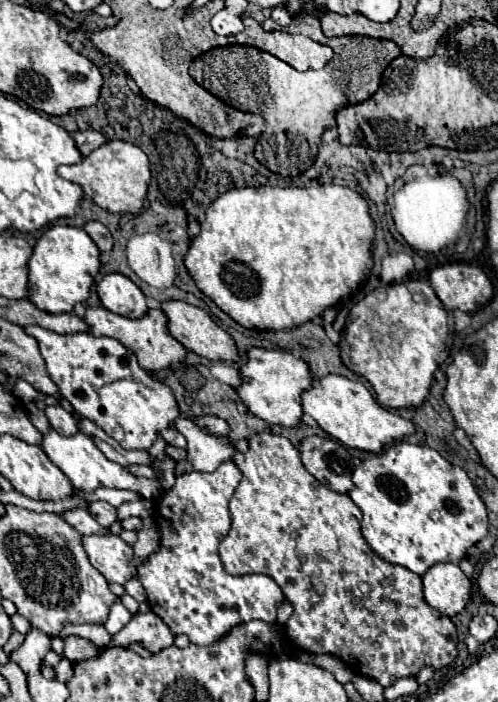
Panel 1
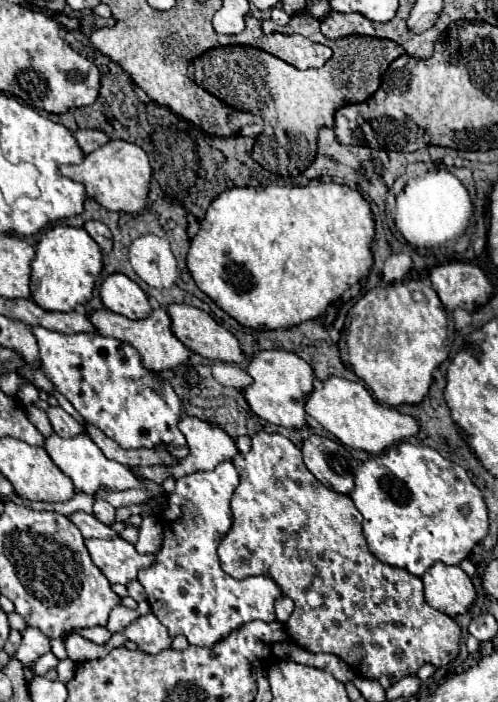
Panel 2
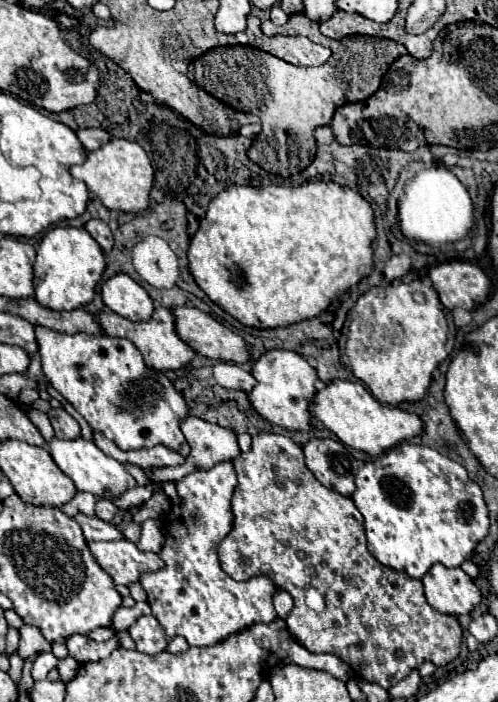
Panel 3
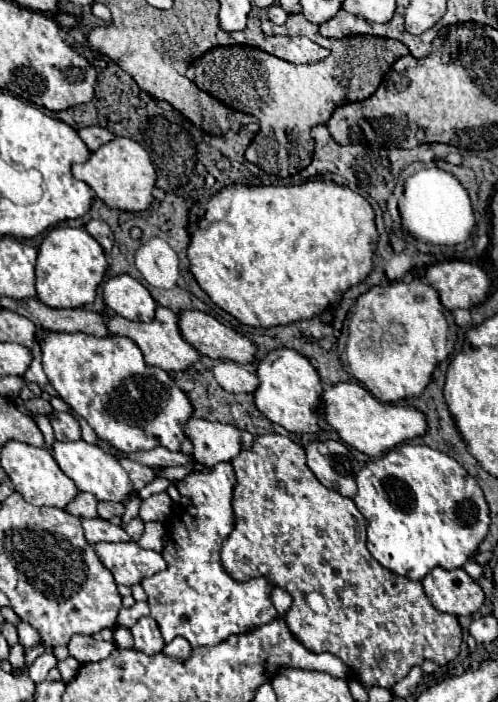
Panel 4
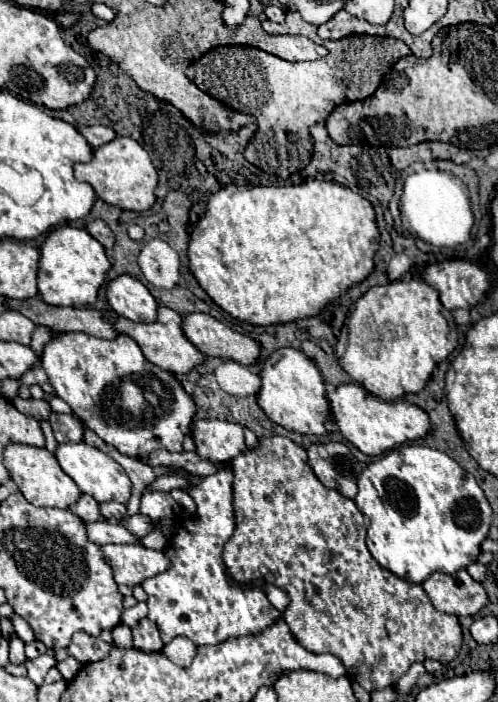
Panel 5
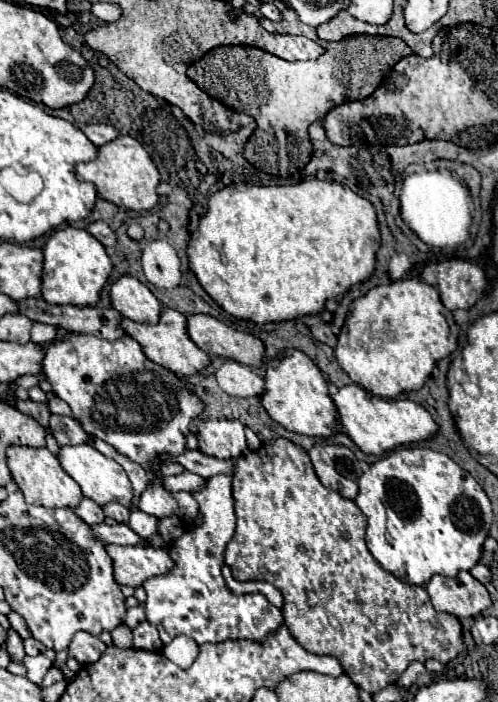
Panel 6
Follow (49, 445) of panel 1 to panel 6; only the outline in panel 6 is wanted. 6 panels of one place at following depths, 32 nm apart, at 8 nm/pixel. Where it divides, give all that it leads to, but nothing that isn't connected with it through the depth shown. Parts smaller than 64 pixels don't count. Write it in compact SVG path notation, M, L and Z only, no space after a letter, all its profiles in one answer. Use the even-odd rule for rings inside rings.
M80 444L80 446L62 446L60 448L60 454L58 454L58 460L64 468L66 474L70 474L78 486L82 488L82 494L90 500L94 500L96 504L100 506L106 506L110 502L118 502L126 508L132 508L132 498L134 498L134 492L132 492L132 484L124 472L124 468L112 460L112 458L106 458L104 454L100 454L94 446L90 444Z

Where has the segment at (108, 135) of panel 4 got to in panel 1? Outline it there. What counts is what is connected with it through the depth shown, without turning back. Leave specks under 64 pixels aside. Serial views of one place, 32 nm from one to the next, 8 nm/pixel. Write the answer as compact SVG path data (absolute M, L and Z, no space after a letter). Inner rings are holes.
M78 130L78 132L74 132L74 140L76 140L76 146L82 152L82 156L88 156L92 150L100 148L106 142L104 134L96 132L96 130L84 130L84 132Z

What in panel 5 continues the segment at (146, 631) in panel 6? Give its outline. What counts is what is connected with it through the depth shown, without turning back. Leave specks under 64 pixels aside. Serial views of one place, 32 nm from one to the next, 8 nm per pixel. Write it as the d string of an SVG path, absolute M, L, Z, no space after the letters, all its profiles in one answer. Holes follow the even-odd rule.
M148 618L140 620L132 628L132 634L134 634L134 648L138 648L138 650L144 650L144 652L160 652L162 646L164 646L164 642L160 640L158 626L154 622L150 622Z

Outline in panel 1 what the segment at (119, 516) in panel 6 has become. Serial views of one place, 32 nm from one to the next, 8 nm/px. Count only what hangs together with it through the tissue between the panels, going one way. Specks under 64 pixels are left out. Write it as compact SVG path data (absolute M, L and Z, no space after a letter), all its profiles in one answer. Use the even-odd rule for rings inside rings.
M92 502L90 504L90 508L88 508L88 512L104 526L104 528L110 528L116 520L118 520L118 516L116 516L116 508L114 506L110 506L108 502Z

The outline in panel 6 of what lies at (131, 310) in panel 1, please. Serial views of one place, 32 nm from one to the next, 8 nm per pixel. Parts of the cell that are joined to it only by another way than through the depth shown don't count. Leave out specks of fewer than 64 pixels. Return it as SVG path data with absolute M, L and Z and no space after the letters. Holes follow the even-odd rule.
M122 276L120 280L116 280L110 288L110 298L112 306L124 318L142 324L156 324L160 320L162 304L150 292L150 288L144 286L134 276Z

